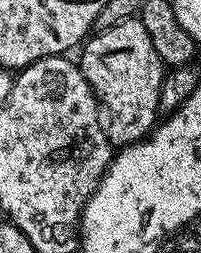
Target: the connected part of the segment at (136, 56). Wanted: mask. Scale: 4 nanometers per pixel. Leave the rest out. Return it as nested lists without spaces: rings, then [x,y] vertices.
[[[128,18],[94,33],[81,52],[79,65],[83,76],[87,84],[91,84],[104,113],[113,117],[107,122],[110,143],[120,148],[140,142],[159,121],[159,88],[166,75],[159,52],[155,52],[155,44],[151,44],[151,36],[147,36],[147,28],[143,28],[137,18]]]

